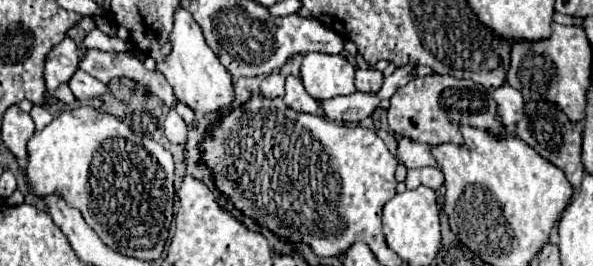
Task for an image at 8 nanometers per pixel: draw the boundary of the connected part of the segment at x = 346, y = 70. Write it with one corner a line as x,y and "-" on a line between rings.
306,53
300,65
304,89
316,101
328,101
340,95
352,95
356,67
344,55

